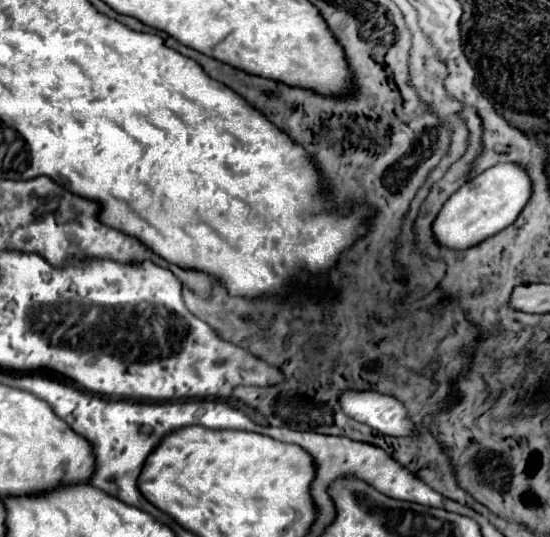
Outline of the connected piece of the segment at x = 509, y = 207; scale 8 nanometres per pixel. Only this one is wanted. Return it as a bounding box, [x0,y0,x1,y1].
[433,165,531,249]

